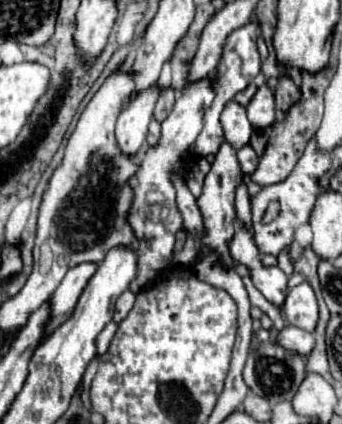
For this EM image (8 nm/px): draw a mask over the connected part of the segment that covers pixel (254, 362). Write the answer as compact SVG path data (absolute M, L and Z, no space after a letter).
M262 343L256 349L252 349L244 367L244 381L250 387L250 391L258 397L266 397L274 405L280 401L290 401L298 391L298 385L302 383L304 375L304 357L286 351L276 343Z

